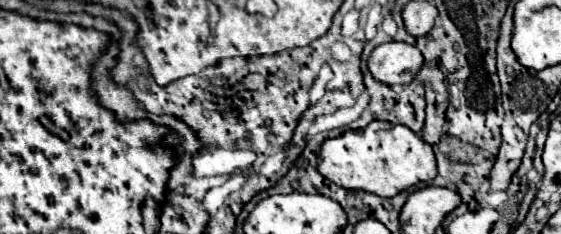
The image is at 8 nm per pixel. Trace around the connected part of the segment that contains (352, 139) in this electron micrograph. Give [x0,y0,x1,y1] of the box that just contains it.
[318,120,436,196]

